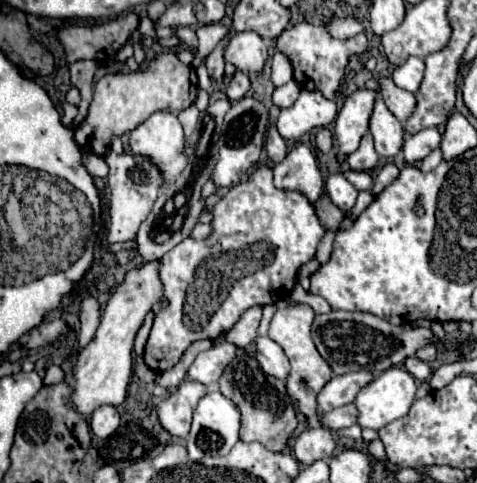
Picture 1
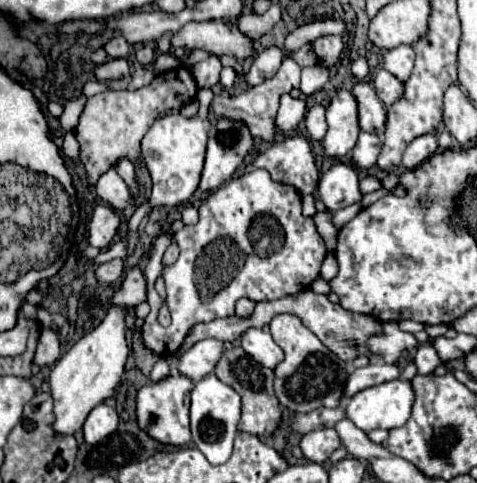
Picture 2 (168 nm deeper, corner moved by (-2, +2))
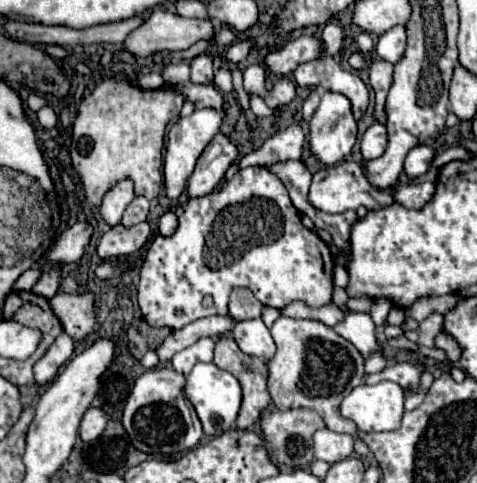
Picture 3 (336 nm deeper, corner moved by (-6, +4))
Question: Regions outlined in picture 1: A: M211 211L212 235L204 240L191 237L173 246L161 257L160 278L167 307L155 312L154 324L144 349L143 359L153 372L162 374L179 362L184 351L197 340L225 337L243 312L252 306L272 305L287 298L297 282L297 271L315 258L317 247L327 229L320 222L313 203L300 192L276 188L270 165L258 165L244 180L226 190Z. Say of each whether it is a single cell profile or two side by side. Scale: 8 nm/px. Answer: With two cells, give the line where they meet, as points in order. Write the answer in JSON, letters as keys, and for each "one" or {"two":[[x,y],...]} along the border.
{"A":"one"}

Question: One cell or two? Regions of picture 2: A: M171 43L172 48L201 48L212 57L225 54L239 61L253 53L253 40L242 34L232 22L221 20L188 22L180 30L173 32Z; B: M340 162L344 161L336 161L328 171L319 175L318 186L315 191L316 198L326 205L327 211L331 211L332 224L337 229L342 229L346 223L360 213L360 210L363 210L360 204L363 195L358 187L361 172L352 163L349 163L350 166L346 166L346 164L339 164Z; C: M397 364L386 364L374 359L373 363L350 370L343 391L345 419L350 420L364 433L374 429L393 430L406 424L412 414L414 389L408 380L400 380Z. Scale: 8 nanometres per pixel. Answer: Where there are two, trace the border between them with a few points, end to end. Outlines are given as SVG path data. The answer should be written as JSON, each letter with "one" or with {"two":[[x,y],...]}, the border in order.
{"A":"one","B":{"two":[[359,203],[351,203],[331,213]]},"C":{"two":[[398,379],[390,379],[371,385],[344,400]]}}

